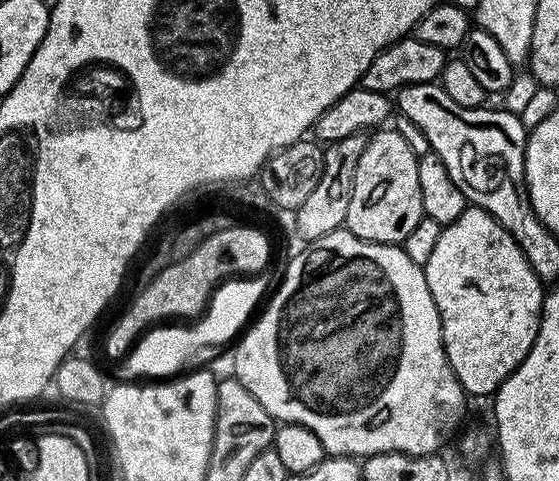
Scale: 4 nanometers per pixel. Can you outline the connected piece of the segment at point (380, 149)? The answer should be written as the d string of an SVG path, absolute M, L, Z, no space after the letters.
M378 129L367 138L366 148L356 165L352 197L348 201L348 213L344 224L345 230L369 243L405 244L408 233L416 229L418 222L424 218L420 201L420 173L418 172L418 155L412 153L408 141L400 137L393 129Z

